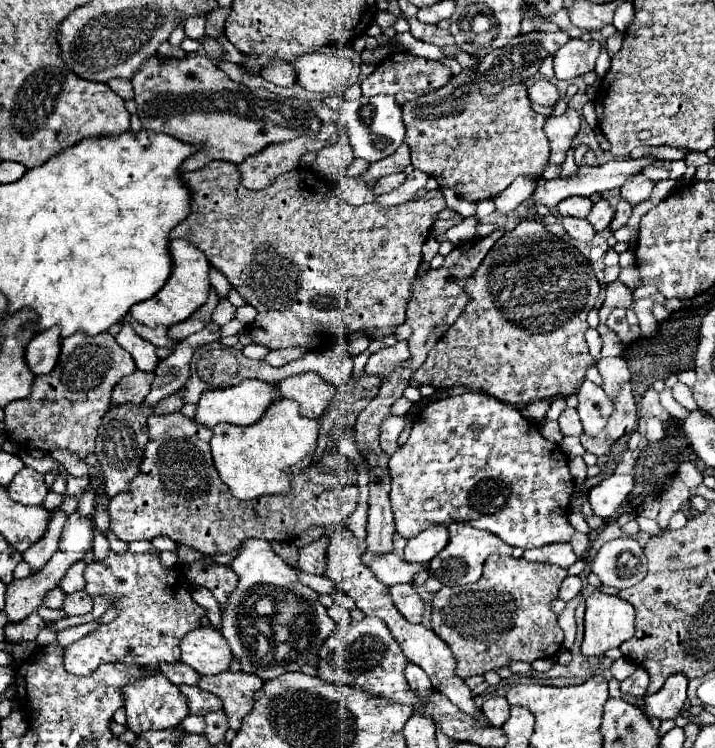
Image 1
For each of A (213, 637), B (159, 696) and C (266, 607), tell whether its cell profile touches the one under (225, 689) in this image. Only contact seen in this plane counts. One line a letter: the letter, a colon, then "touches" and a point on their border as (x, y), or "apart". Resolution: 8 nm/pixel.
A: touches (214, 674)
B: apart
C: touches (254, 673)

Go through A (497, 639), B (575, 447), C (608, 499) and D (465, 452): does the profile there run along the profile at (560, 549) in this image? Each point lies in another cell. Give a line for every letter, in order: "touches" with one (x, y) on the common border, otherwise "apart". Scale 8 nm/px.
A: touches (544, 562)
B: apart
C: apart
D: touches (546, 544)

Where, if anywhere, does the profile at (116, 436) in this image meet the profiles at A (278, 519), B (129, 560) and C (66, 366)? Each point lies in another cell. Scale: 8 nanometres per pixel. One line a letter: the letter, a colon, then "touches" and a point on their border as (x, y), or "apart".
A: touches (144, 448)
B: apart
C: touches (97, 427)

